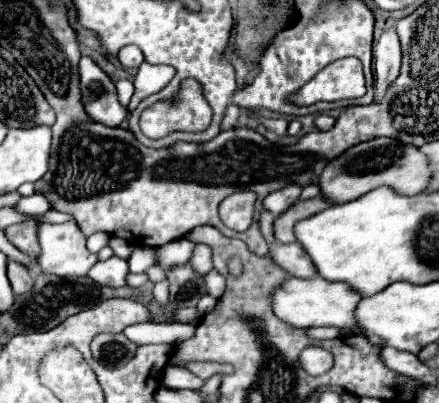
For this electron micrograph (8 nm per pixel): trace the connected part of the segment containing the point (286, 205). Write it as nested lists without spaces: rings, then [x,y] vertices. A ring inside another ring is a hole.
[[[288,185],[284,189],[278,189],[276,193],[270,193],[266,199],[264,199],[264,207],[274,215],[274,217],[280,217],[284,211],[288,211],[300,197],[302,193],[302,187],[300,185]]]

